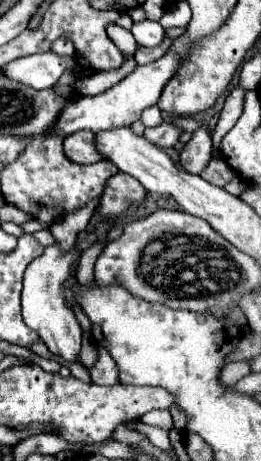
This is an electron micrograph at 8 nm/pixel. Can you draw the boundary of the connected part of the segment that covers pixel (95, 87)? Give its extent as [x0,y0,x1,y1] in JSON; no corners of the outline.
[76,59,136,95]

